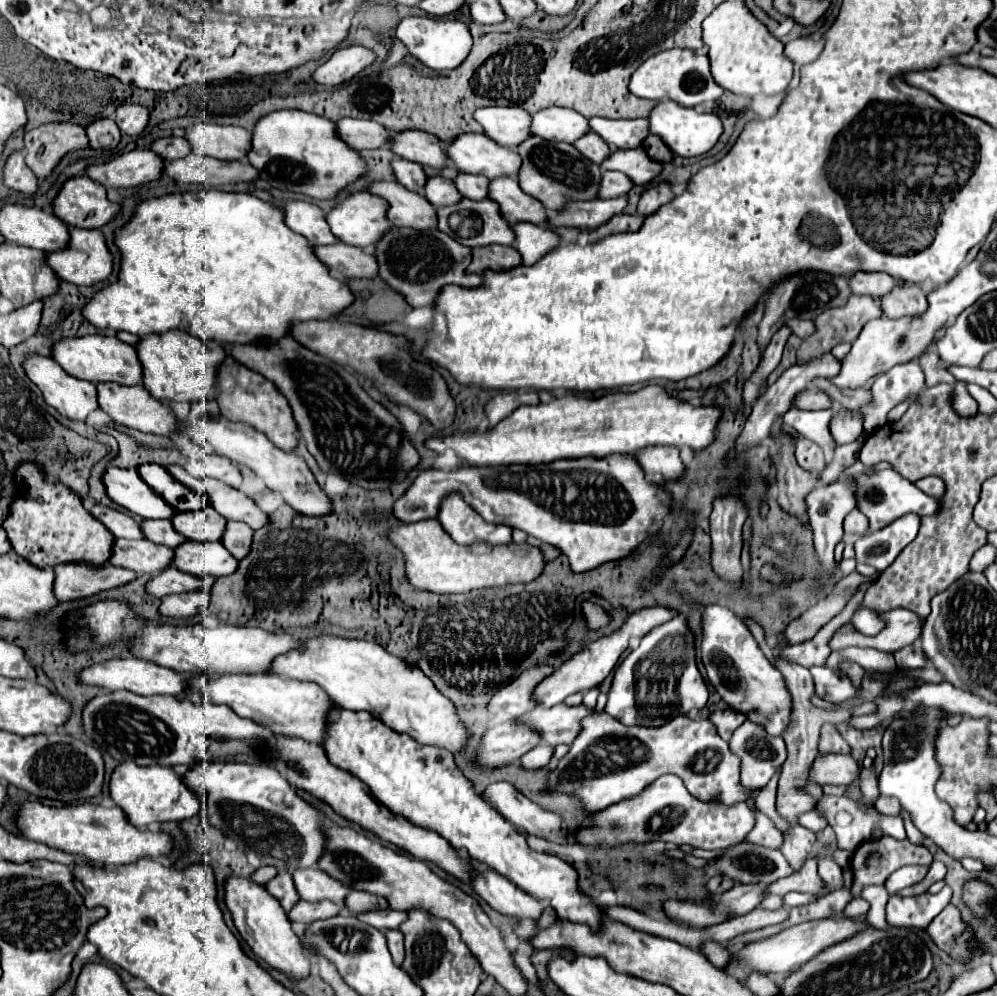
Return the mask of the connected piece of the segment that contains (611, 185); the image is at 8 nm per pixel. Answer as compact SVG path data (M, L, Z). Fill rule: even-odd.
M606 170L602 184L600 184L600 198L618 198L618 196L626 196L632 190L634 182L622 174L622 172L612 172Z

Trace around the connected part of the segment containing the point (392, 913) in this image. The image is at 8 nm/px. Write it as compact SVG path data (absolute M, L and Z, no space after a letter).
M386 908L386 910L372 910L368 914L360 914L358 918L368 922L370 926L378 926L380 930L390 930L390 928L400 928L400 924L408 920L408 914Z

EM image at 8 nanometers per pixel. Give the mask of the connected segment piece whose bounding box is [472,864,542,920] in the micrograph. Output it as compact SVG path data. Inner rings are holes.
M476 864L476 870L478 876L472 880L472 888L490 904L492 910L514 918L538 920L542 916L540 902L530 894L524 894L508 878L480 864Z

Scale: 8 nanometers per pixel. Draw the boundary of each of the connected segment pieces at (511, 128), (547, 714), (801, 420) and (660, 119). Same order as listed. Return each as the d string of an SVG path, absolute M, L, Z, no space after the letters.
M490 106L480 108L474 114L476 122L482 124L486 136L506 148L516 148L532 136L532 116L520 106Z
M556 704L552 708L536 708L524 716L520 716L520 722L526 726L532 726L536 732L542 734L542 742L550 746L558 744L572 744L574 738L580 734L582 718L590 716L590 710L580 706L566 706Z
M790 408L784 414L786 426L798 430L798 434L816 442L820 448L824 448L824 446L836 448L836 442L830 434L830 428L828 428L830 420L832 420L832 410L810 412L810 410L800 410L800 408Z
M660 102L652 110L648 120L650 120L650 132L660 134L660 138L664 138L666 146L676 156L682 156L682 158L692 158L692 156L700 156L700 154L708 152L722 134L722 120L718 118L718 114L714 114L714 112L700 114L694 108L684 108L674 102Z

